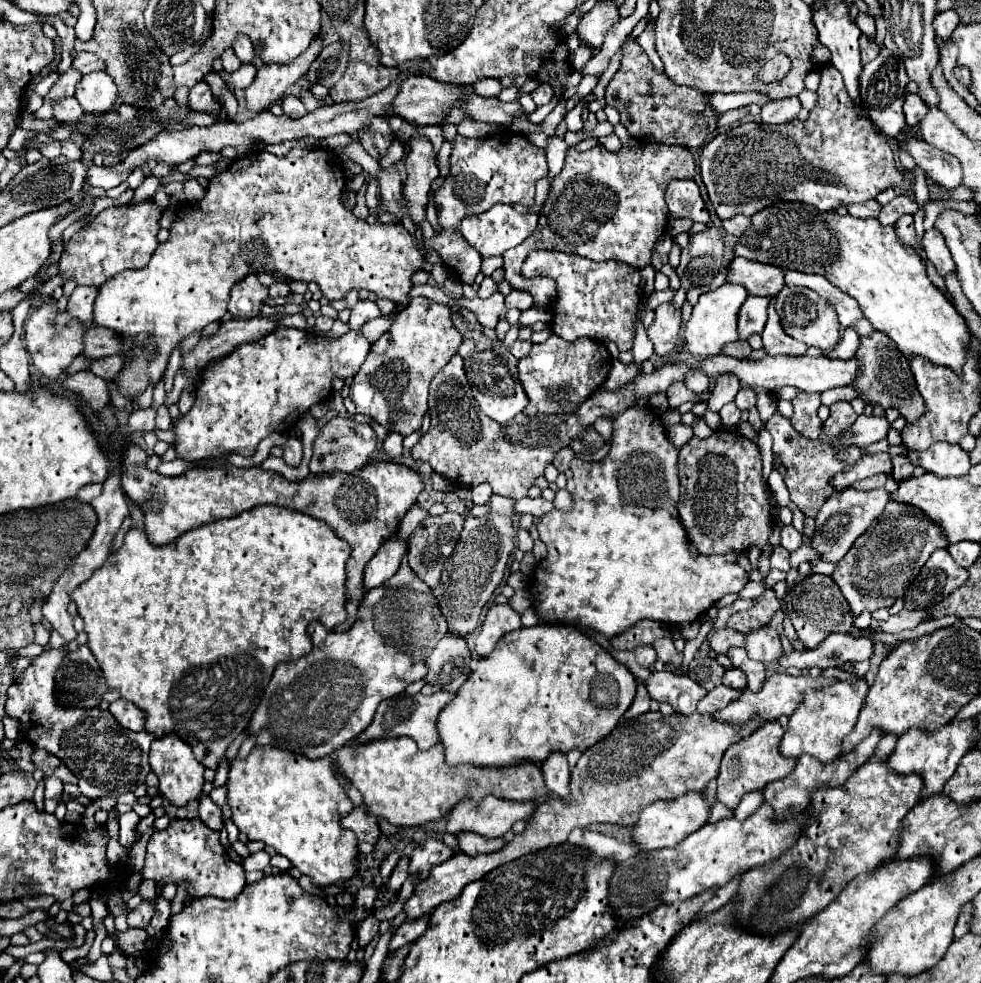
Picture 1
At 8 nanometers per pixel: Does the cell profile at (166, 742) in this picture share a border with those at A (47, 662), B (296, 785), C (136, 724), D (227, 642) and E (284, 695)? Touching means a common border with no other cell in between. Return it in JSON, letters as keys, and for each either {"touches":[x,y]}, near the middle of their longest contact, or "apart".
{"A":{"touches":[148,757]},"B":"apart","C":"apart","D":{"touches":[184,742]},"E":"apart"}

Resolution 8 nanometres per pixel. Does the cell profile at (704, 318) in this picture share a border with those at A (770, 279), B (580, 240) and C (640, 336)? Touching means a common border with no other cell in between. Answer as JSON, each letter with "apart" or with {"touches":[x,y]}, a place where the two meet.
{"A":{"touches":[740,285]},"B":"apart","C":"apart"}

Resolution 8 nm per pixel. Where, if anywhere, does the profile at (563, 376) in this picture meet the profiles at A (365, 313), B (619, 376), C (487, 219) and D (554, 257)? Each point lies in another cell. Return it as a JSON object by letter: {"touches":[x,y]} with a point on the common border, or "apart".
{"A":"apart","B":{"touches":[607,375]},"C":"apart","D":{"touches":[577,338]}}

